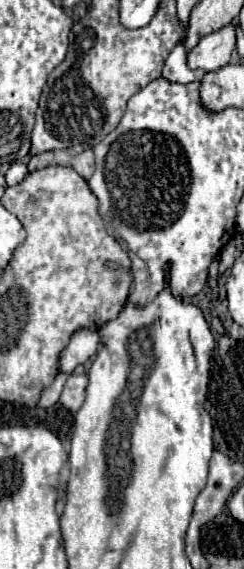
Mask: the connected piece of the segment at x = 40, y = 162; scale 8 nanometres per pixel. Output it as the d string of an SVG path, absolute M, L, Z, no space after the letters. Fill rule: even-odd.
M87 149L83 153L75 151L45 151L43 155L33 155L31 161L27 163L29 171L37 171L49 165L67 165L73 167L83 179L89 179L95 171L95 161L93 161L93 149Z

